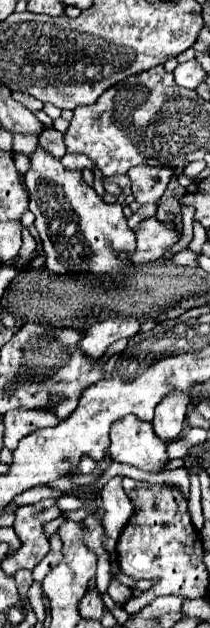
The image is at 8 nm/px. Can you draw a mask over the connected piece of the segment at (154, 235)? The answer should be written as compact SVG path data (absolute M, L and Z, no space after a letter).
M156 217L146 219L134 233L138 241L136 253L128 255L134 263L148 263L160 259L166 249L170 249L182 239L182 229L178 233L176 225L168 227L164 221L158 221Z

